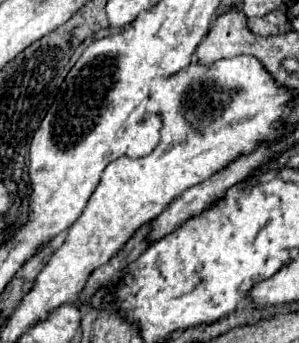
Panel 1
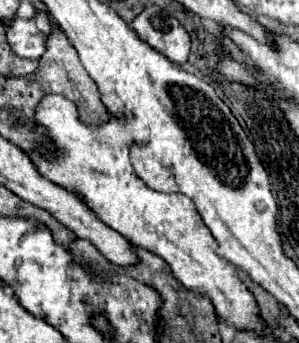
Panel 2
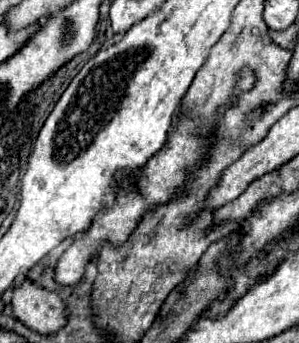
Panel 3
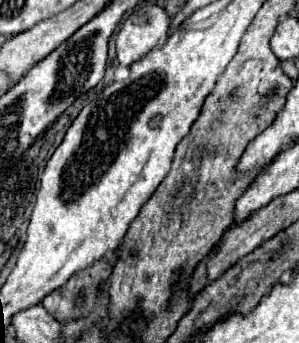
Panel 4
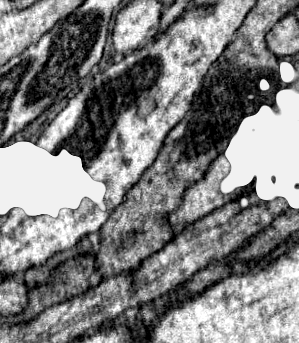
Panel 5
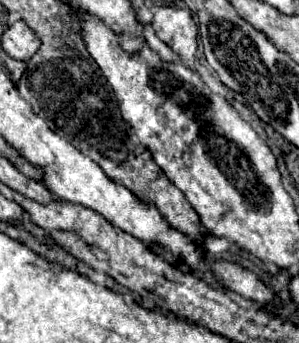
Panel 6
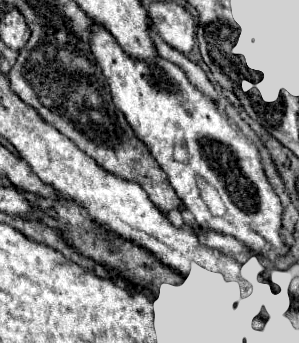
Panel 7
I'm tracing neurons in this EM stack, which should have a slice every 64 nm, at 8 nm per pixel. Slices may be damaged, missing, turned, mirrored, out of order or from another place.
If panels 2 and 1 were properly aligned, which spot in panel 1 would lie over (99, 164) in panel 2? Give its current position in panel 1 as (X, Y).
(198, 126)

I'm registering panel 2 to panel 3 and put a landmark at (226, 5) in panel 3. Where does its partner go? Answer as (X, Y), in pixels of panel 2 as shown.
(74, 37)

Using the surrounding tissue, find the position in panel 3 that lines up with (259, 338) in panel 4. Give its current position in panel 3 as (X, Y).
(248, 309)

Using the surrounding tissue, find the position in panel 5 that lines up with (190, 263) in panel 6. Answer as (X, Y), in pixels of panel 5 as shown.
(117, 258)

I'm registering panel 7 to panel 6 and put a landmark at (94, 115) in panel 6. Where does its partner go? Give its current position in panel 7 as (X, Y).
(86, 105)

